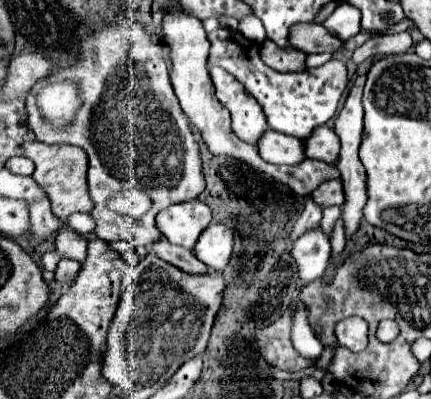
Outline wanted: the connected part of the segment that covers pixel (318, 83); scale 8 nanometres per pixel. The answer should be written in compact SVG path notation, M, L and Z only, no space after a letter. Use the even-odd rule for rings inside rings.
M217 28L215 32L209 32L207 38L211 42L207 64L225 68L247 88L247 92L263 108L269 128L303 140L311 134L313 128L323 126L337 112L339 100L349 82L347 66L341 60L331 58L327 64L319 68L307 68L303 72L283 74L265 66L259 54L259 44L245 38L239 30Z

